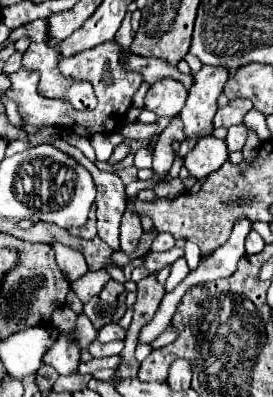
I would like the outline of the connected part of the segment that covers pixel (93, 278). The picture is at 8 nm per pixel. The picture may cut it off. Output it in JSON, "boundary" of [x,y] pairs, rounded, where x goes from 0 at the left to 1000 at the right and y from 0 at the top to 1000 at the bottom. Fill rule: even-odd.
{"boundary":[[[388,680],[366,685],[315,685],[308,700],[293,700],[278,715],[264,715],[264,730],[278,746],[304,761],[322,761],[341,746],[359,743],[381,723],[381,715],[403,705],[403,690]]]}

